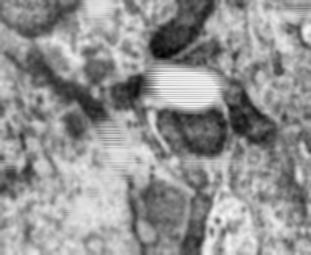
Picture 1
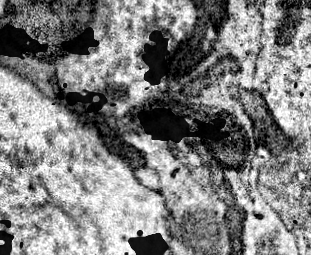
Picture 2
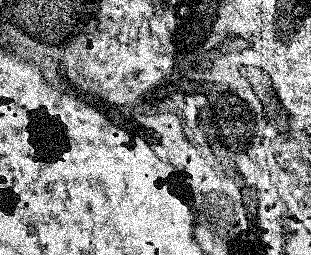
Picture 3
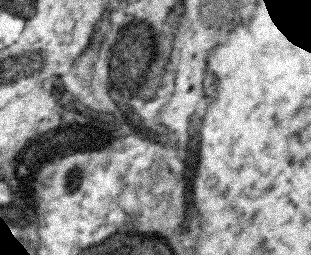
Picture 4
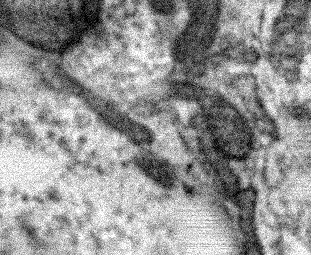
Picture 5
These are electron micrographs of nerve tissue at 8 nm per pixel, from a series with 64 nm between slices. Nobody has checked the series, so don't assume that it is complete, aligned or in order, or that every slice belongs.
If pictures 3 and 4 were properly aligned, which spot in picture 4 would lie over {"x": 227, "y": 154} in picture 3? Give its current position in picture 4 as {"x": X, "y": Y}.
{"x": 159, "y": 38}

